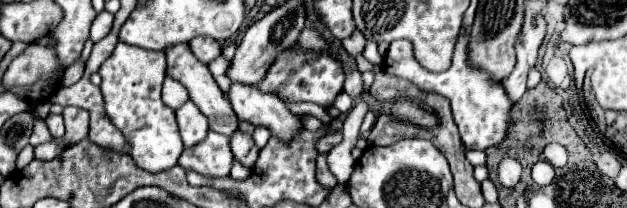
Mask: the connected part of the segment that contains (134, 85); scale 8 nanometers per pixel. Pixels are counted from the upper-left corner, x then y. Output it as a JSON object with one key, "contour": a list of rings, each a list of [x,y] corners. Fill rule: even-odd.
{"contour":[[[118,42],[112,56],[100,66],[102,94],[106,102],[106,114],[116,128],[122,130],[132,150],[134,162],[148,172],[164,172],[174,168],[184,144],[176,126],[176,114],[162,102],[162,82],[166,78],[166,54],[146,48],[136,48]]]}

